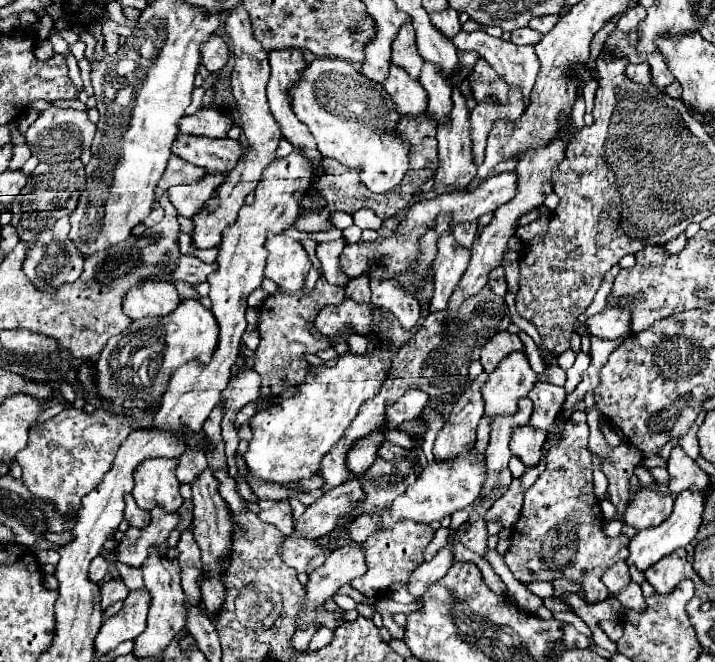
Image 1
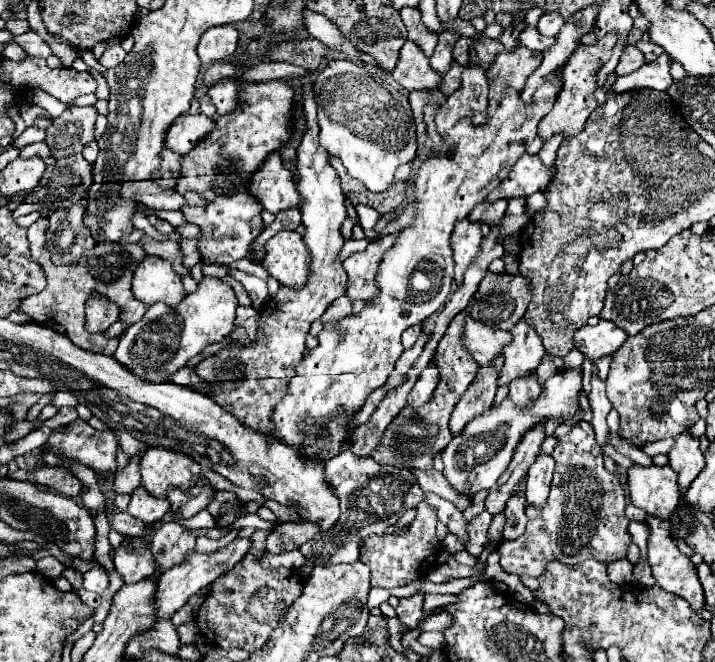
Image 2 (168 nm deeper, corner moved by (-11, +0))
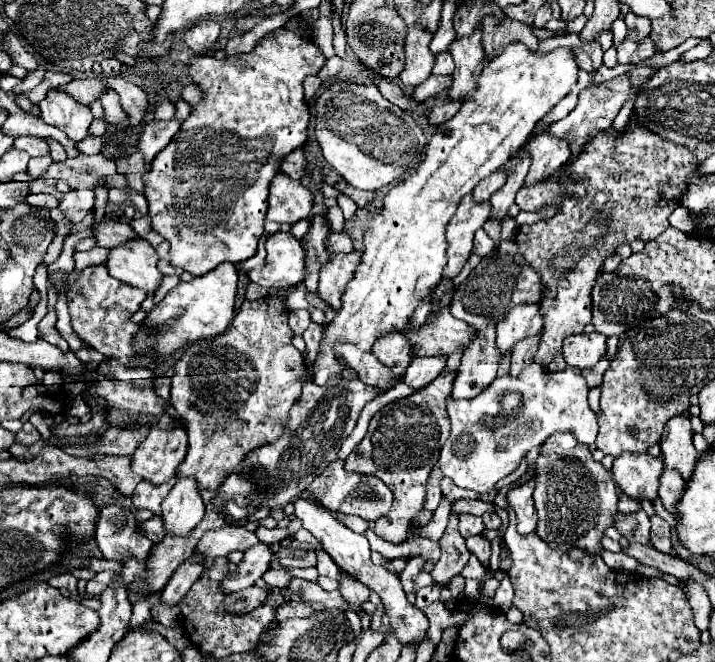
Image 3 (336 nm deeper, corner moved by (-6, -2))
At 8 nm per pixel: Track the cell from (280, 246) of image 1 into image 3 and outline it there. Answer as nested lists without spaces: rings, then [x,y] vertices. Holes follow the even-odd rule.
[[[271,234],[265,242],[265,250],[265,264],[247,274],[251,282],[267,288],[291,288],[305,278],[305,252],[293,234]]]

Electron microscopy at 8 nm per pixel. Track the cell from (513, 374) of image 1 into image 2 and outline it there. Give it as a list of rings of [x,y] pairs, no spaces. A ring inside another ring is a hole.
[[[522,318],[512,330],[512,342],[504,346],[504,368],[500,370],[498,384],[510,384],[520,374],[530,374],[532,368],[536,368],[544,356],[544,346],[536,330],[526,324]]]

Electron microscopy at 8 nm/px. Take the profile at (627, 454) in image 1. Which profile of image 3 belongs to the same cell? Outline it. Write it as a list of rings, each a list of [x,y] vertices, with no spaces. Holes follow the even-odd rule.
[[[603,356],[603,358],[599,360],[599,364],[595,364],[591,370],[583,370],[583,372],[581,372],[581,374],[583,374],[583,378],[587,380],[587,386],[589,386],[589,388],[601,386],[601,378],[603,378],[603,374],[605,374],[607,366],[609,366],[609,360]]]

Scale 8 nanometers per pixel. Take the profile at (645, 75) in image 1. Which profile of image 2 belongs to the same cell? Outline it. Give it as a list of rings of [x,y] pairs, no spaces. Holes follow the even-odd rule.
[[[628,46],[628,48],[624,48],[624,52],[622,52],[622,56],[620,56],[620,62],[618,62],[618,66],[616,66],[616,74],[618,74],[618,76],[630,74],[632,70],[638,70],[642,64],[644,64],[642,52],[640,52],[636,46]]]

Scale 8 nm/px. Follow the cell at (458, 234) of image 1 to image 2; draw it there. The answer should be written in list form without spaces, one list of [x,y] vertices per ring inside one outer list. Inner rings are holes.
[[[496,200],[496,202],[480,202],[474,206],[474,210],[470,212],[472,220],[478,222],[486,222],[486,224],[496,224],[504,212],[508,208],[508,200]]]

